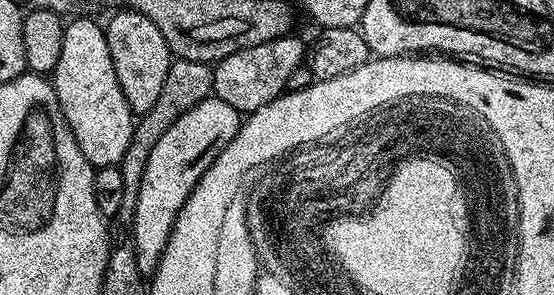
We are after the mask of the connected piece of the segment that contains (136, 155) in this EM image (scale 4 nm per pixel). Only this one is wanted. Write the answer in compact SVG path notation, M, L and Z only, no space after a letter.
M175 59L169 65L169 73L165 73L165 85L161 88L161 97L157 97L157 102L149 113L138 116L133 137L129 141L129 149L125 149L125 157L117 164L121 177L125 181L125 197L121 200L121 209L117 216L117 223L123 226L123 229L130 228L133 221L133 213L137 209L137 193L141 189L141 177L145 177L145 161L149 161L149 153L153 153L153 145L157 145L161 133L181 117L197 101L210 99L213 95L215 86L215 77L212 68L201 61L185 61L184 59Z

